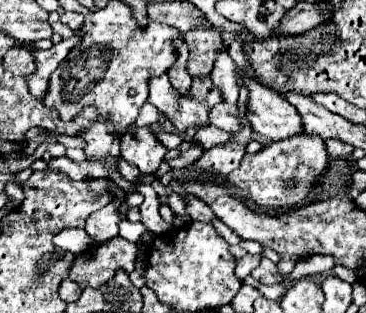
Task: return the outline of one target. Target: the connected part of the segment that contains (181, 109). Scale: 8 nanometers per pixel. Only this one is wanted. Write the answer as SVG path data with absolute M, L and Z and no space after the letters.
M166 77L150 79L150 99L158 111L166 113L178 131L186 131L186 127L208 125L208 111L222 101L220 91L212 83L211 77L193 77L190 91L186 97L176 93Z

